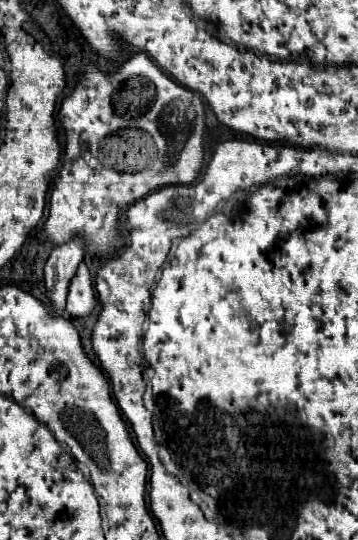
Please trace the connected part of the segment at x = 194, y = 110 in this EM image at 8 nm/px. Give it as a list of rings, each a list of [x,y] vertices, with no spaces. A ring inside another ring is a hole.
[[[137,52],[129,60],[121,62],[113,74],[101,72],[95,64],[81,66],[77,86],[61,102],[59,122],[65,130],[65,150],[53,180],[49,218],[43,224],[43,238],[53,248],[81,236],[85,242],[85,254],[119,251],[125,245],[119,234],[119,216],[123,210],[163,186],[193,184],[203,168],[205,108],[201,96],[171,80],[145,52]],[[167,138],[179,138],[179,148],[171,148]]]

